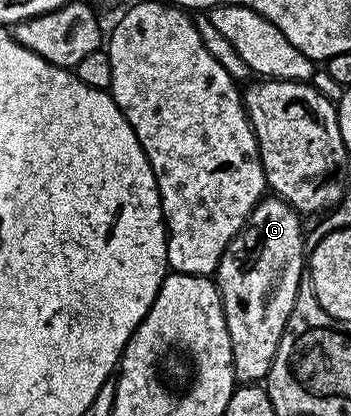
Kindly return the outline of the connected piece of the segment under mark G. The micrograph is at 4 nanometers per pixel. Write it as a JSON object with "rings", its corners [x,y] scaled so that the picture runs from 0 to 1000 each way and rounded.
{"rings":[[[744,476],[741,488],[721,500],[704,538],[667,567],[667,577],[655,577],[644,606],[632,606],[632,625],[615,637],[610,675],[627,695],[644,788],[655,798],[661,882],[687,921],[729,923],[761,911],[792,846],[792,827],[803,817],[803,798],[821,788],[826,750],[838,740],[855,675],[872,654],[872,543],[866,553],[855,531],[860,524],[849,507],[801,476]]]}

